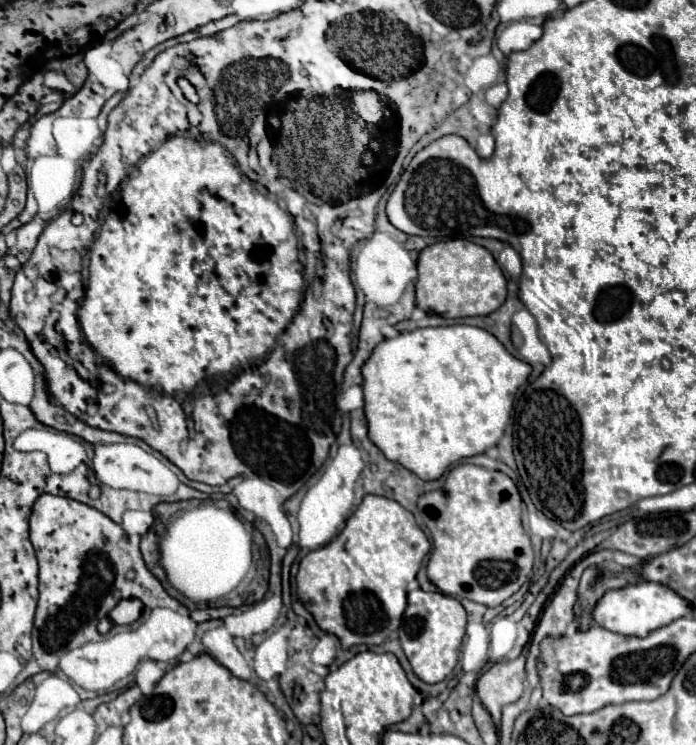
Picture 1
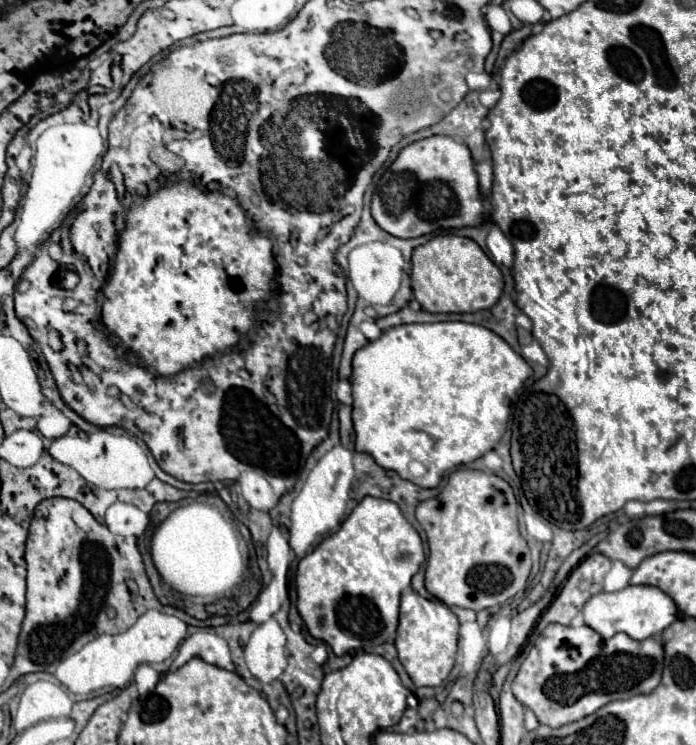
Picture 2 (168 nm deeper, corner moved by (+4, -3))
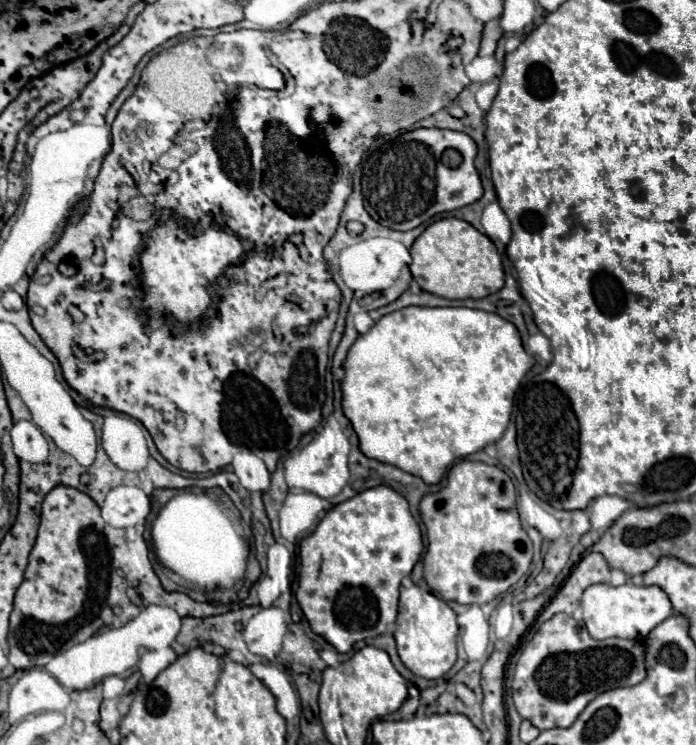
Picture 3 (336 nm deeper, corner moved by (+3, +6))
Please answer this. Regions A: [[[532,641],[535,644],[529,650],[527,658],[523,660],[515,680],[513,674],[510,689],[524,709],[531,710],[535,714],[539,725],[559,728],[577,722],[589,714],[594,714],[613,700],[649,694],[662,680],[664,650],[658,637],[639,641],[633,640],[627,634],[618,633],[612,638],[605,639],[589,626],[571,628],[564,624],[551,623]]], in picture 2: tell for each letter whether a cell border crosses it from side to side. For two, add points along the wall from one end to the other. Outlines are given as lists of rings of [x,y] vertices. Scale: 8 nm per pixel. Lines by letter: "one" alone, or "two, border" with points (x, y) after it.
A: one

